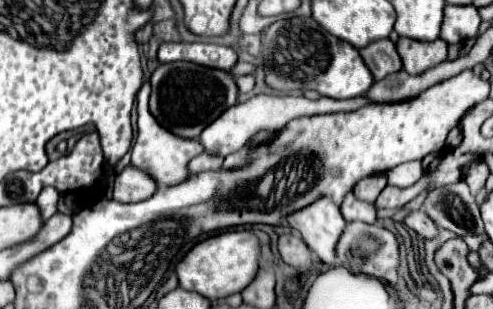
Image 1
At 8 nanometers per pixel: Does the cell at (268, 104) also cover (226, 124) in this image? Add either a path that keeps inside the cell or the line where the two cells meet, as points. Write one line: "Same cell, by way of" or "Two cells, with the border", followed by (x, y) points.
Same cell, by way of (232, 128)

